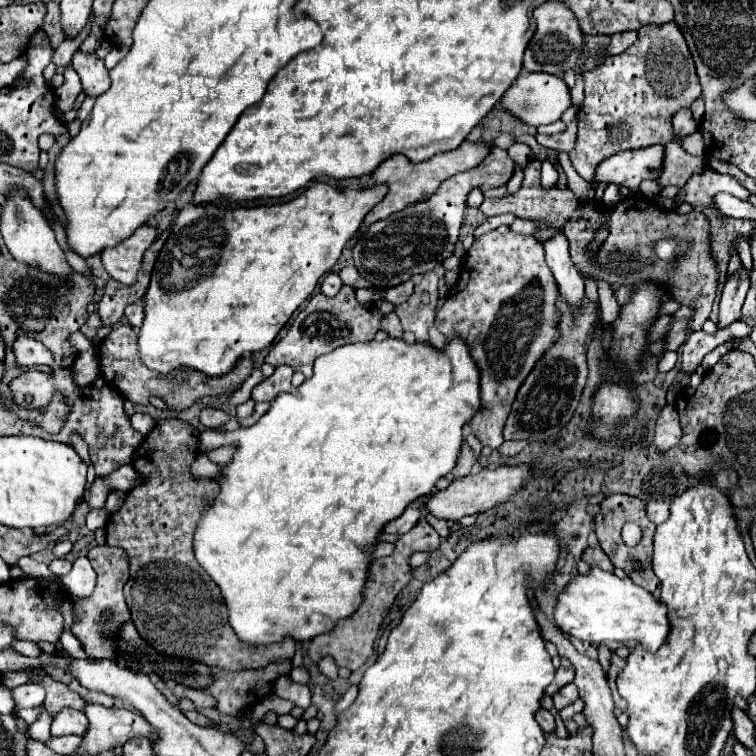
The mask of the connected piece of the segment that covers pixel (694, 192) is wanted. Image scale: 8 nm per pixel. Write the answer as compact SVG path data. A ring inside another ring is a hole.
M704 167L702 173L694 175L694 181L690 181L684 187L684 201L692 205L712 205L712 195L718 191L736 195L738 199L748 199L748 189L744 189L732 175L718 173L710 167Z

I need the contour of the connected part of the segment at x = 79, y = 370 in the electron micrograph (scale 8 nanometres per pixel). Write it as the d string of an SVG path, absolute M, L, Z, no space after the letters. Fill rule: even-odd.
M97 342L94 343L86 353L80 353L78 359L74 361L74 383L76 385L92 385L100 377L100 367L98 367Z

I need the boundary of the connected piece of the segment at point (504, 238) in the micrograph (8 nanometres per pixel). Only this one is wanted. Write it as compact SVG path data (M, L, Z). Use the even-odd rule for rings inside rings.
M490 231L476 239L466 253L460 281L436 315L436 329L444 337L460 335L480 367L482 409L468 425L484 447L498 449L502 445L502 427L518 387L540 355L560 337L556 331L556 291L540 239L512 231L504 235Z

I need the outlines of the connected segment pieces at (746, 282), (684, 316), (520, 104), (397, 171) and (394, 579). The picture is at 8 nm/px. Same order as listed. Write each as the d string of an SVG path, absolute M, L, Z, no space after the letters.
M742 265L736 275L730 275L724 281L722 299L720 299L720 315L718 315L718 327L726 327L732 321L740 319L740 309L744 305L744 297L750 289L750 273Z
M682 305L674 313L674 323L672 323L668 337L666 337L666 349L668 351L676 351L686 341L686 337L690 333L690 319L692 319L692 307Z
M528 73L528 75L520 75L516 79L516 83L504 93L504 97L498 105L502 111L508 111L518 121L522 121L530 127L540 127L540 125L558 121L562 117L562 113L572 105L572 97L570 97L568 85L560 77L548 75L548 73Z
M466 139L458 149L450 151L450 153L434 155L432 159L420 161L420 163L412 163L406 155L400 155L400 153L398 153L398 155L392 155L390 159L386 159L386 161L376 169L376 173L372 173L372 175L362 183L362 187L372 187L374 183L386 183L386 185L390 187L388 195L384 197L384 201L380 201L380 203L366 215L364 225L370 225L370 223L374 223L374 221L378 221L378 219L386 219L388 215L392 215L392 213L396 213L396 211L400 211L400 209L404 209L404 207L408 207L408 205L414 205L414 203L420 203L420 201L428 199L428 197L432 197L432 195L436 193L436 189L440 187L442 181L454 177L456 173L470 171L470 169L474 169L476 165L480 165L480 163L486 159L486 155L490 153L490 149L492 149L492 147L486 145L486 143L482 143L482 141L480 141L480 143L470 143L470 141Z
M420 519L416 523L416 527L412 527L410 533L400 535L400 539L394 543L394 553L384 559L376 559L372 563L360 607L350 617L338 619L332 631L328 631L324 635L316 635L308 647L310 657L314 661L320 661L322 657L332 655L336 659L338 667L348 667L350 671L356 671L358 667L362 667L366 663L366 659L372 657L372 653L374 653L374 641L378 637L378 629L380 629L384 617L388 615L396 595L410 581L410 565L408 565L410 555L416 551L432 551L438 545L440 545L440 535L434 531L434 527L426 519Z

